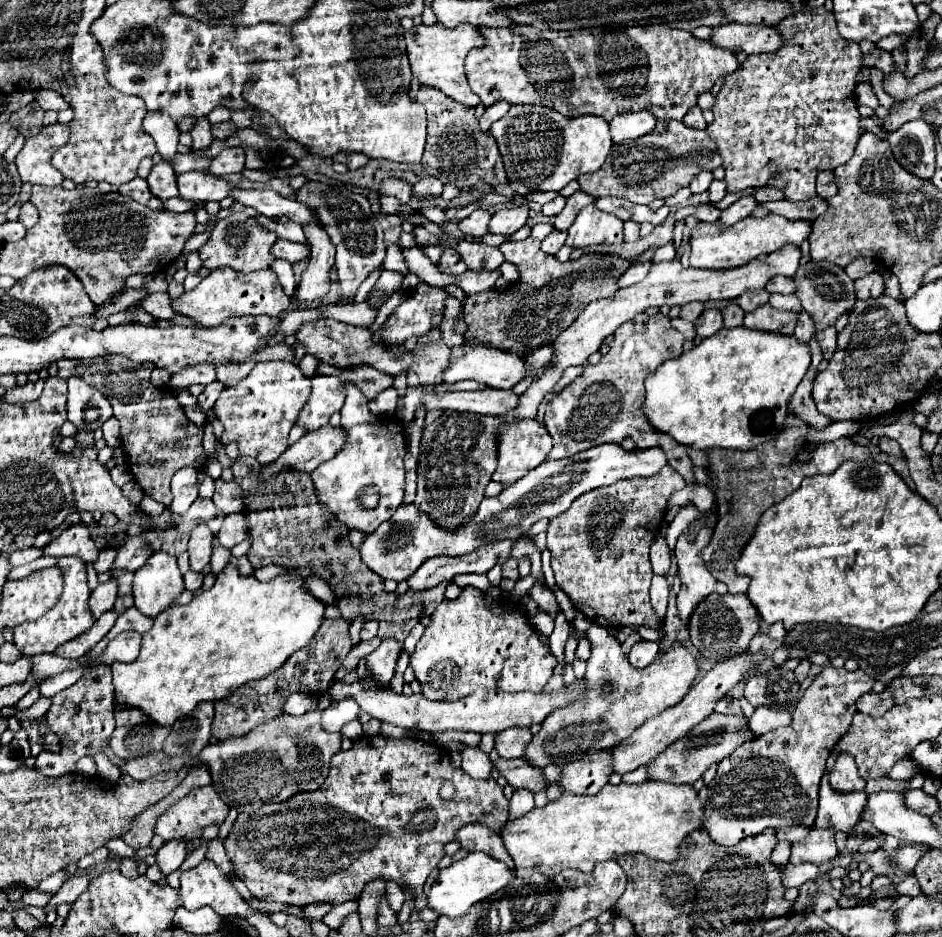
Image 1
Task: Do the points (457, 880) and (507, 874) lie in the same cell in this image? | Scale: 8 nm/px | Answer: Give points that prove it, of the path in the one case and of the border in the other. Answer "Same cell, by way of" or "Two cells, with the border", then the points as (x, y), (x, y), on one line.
Same cell, by way of (458, 877)

